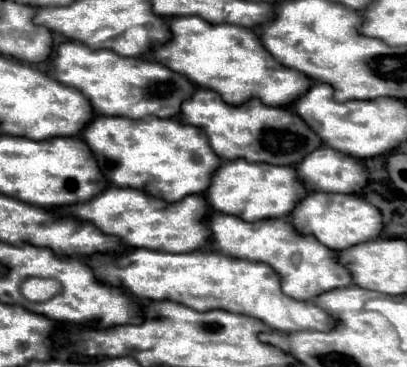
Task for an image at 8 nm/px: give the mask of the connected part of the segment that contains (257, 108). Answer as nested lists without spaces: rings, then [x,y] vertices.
[[[197,90],[193,98],[185,100],[181,108],[181,122],[203,128],[209,136],[211,148],[223,160],[245,158],[247,162],[295,166],[301,158],[305,158],[305,154],[323,146],[321,138],[295,112],[267,106],[257,98],[251,98],[241,106],[231,106],[213,90]]]

